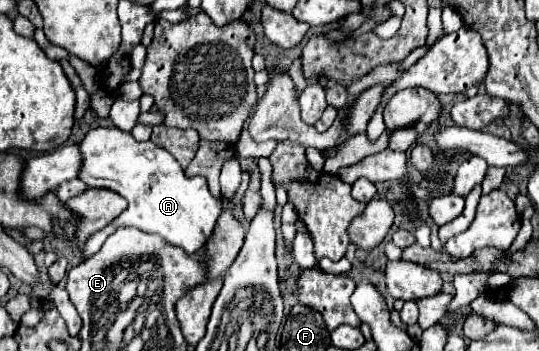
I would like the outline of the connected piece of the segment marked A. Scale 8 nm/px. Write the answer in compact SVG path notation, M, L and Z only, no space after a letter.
M98 126L80 142L84 166L80 176L90 188L108 188L128 200L128 208L112 223L96 232L80 250L82 260L94 255L105 240L119 227L140 228L142 232L160 234L168 244L182 248L188 254L198 252L210 238L214 224L222 212L224 198L210 194L208 182L202 176L188 178L178 160L158 148L154 142L138 142L130 132L114 126Z

